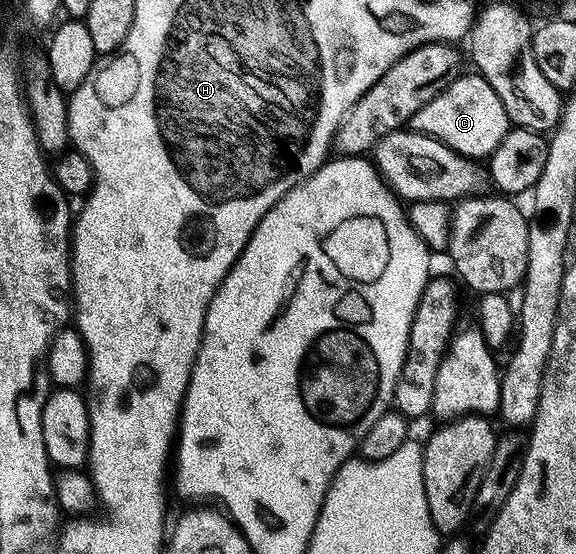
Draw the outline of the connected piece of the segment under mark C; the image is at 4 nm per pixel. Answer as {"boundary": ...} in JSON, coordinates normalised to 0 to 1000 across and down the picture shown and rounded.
{"boundary":[[[811,132],[793,139],[767,166],[753,171],[753,179],[747,179],[747,186],[740,186],[733,200],[715,209],[712,226],[720,238],[760,251],[806,283],[847,287],[882,242],[885,220],[878,193],[872,193],[872,179],[865,179],[858,157],[851,157],[851,150],[844,150],[844,143],[832,132]]]}

